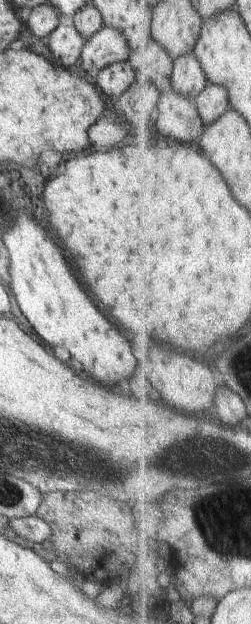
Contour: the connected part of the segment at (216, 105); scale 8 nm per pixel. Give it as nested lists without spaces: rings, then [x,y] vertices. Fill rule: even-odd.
[[[211,83],[200,95],[198,105],[206,127],[214,125],[233,109],[230,90],[223,85]]]

